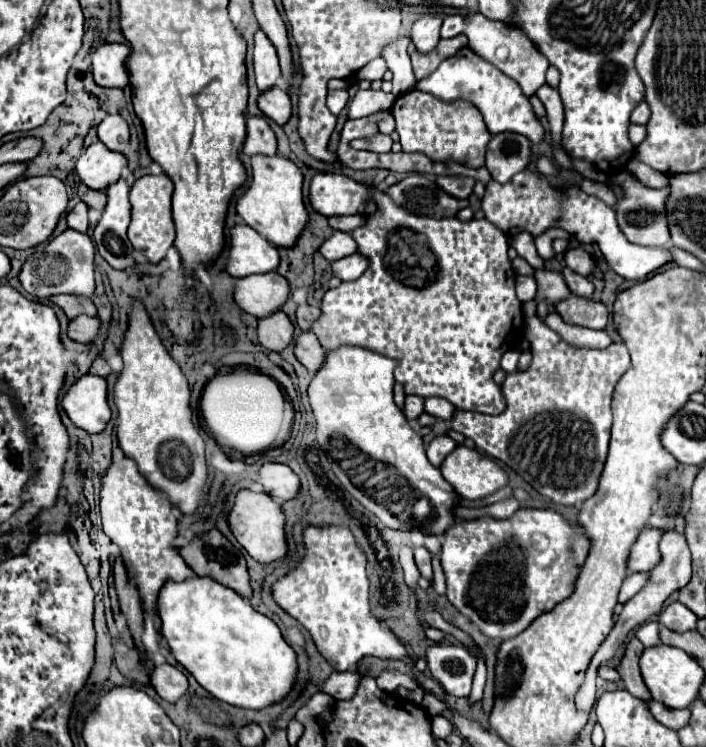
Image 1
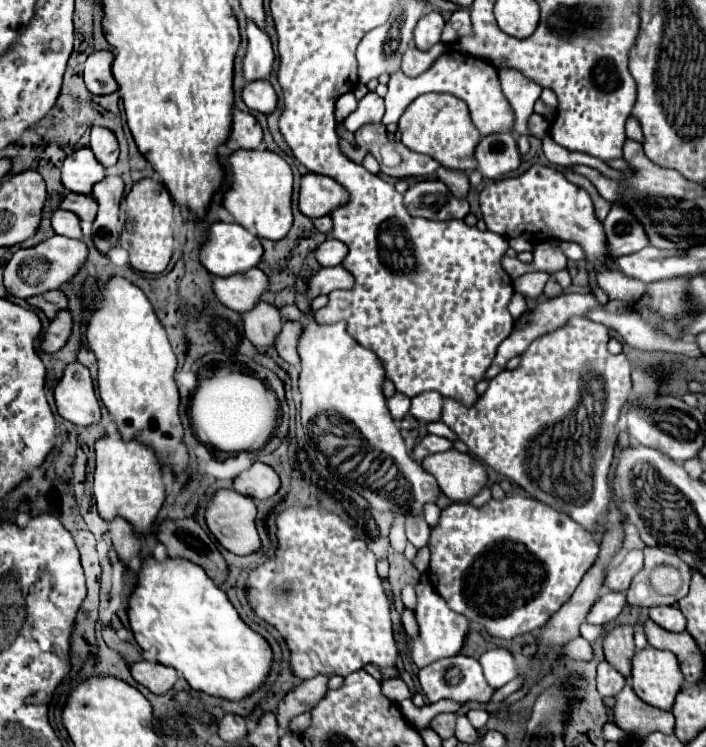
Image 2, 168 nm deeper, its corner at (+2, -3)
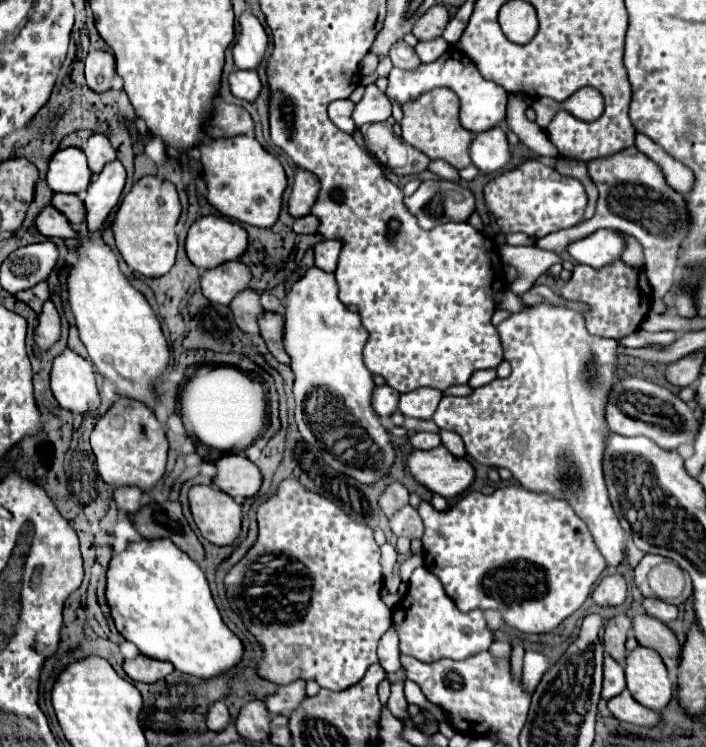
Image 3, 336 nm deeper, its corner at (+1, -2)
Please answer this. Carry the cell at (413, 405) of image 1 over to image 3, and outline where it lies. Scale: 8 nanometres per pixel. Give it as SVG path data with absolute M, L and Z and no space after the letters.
M380 386L374 390L372 396L372 404L376 414L380 416L392 416L398 410L398 400L400 400L400 392L392 390L390 386Z

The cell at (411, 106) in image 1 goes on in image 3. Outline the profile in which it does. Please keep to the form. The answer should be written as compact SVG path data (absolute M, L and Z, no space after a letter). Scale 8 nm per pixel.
M436 88L430 90L426 94L422 94L420 98L406 102L402 106L404 118L402 118L402 138L418 148L420 152L424 152L426 156L430 156L432 160L446 160L448 164L452 164L454 168L462 170L466 166L472 164L470 154L468 154L468 146L472 142L474 134L468 134L468 130L464 130L460 126L460 102L456 98L456 94L452 94L452 90L448 88Z

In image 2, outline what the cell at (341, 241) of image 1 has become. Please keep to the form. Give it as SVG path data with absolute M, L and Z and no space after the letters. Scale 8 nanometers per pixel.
M331 237L315 249L315 259L319 261L321 267L337 267L343 263L345 257L347 257L347 245Z

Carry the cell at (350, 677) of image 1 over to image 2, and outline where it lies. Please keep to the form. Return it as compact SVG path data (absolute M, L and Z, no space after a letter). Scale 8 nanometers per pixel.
M319 675L313 677L309 681L303 681L301 685L297 685L295 689L291 689L277 705L277 723L283 731L287 729L289 719L293 719L299 713L311 711L315 707L315 703L327 693L327 677Z

